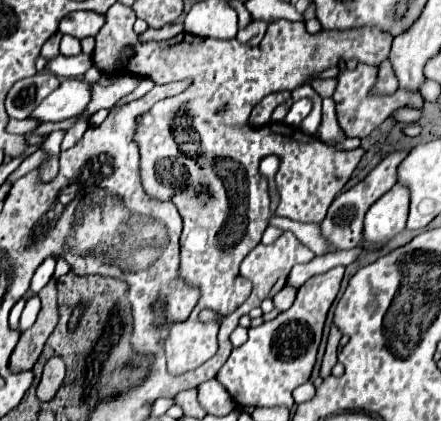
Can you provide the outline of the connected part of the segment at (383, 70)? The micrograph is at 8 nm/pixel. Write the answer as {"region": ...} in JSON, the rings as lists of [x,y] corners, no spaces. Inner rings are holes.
{"region":[[[383,61],[378,67],[379,80],[377,80],[377,92],[393,92],[397,90],[397,78],[390,61]]]}

